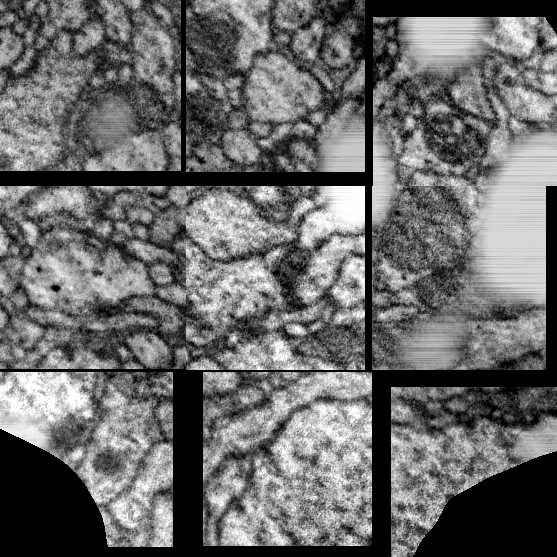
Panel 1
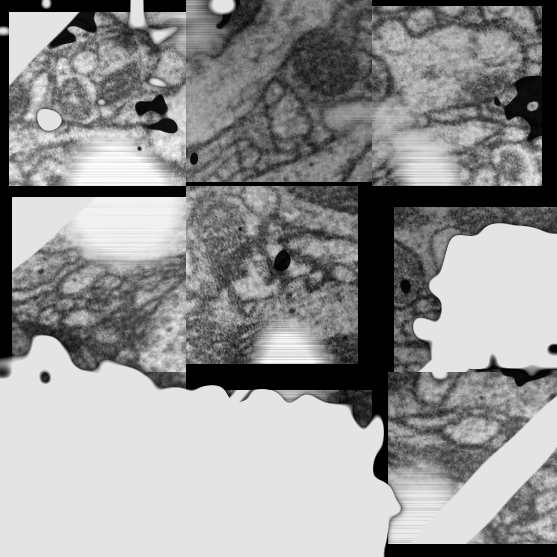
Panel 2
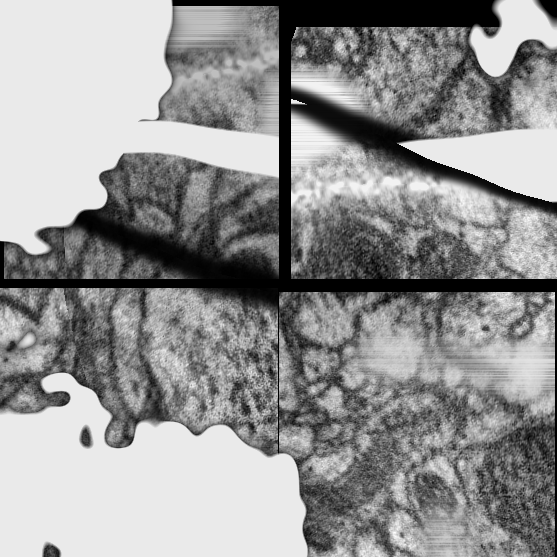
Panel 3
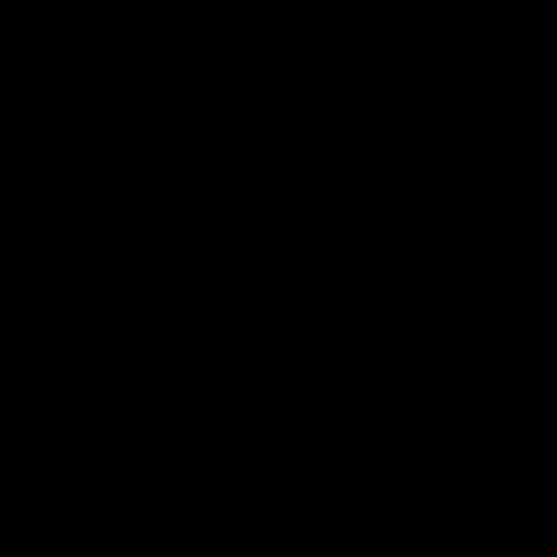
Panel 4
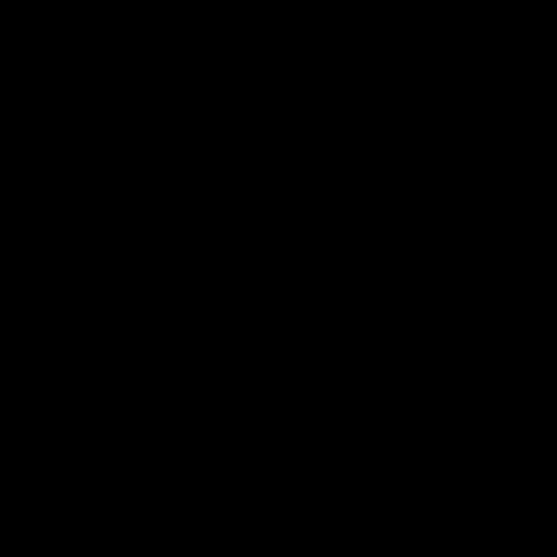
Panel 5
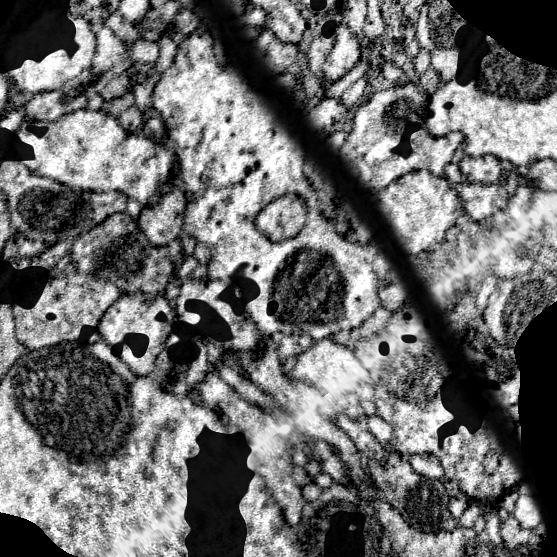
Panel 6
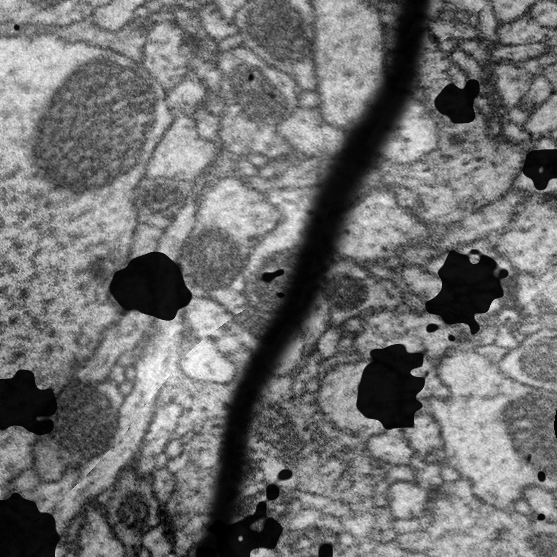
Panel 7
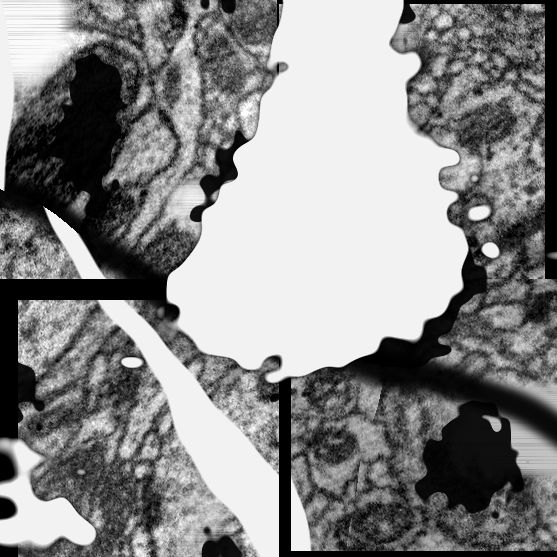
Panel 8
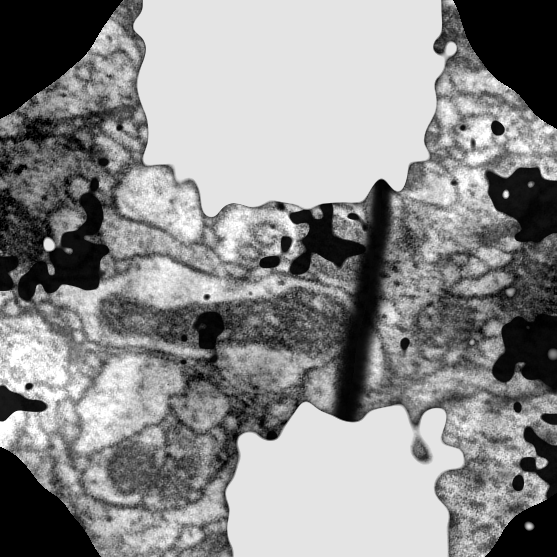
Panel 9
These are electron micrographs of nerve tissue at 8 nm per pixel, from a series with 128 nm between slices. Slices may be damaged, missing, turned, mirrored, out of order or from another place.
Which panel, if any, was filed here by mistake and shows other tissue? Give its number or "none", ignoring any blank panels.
2

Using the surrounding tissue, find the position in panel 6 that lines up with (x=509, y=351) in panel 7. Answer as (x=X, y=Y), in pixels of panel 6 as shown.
(x=421, y=68)

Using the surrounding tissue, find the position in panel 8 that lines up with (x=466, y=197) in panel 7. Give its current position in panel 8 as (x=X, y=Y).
(x=506, y=228)

